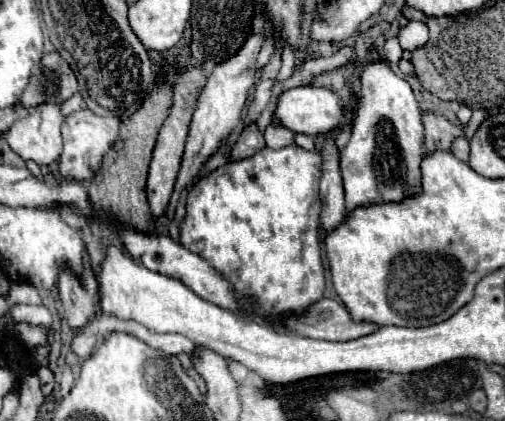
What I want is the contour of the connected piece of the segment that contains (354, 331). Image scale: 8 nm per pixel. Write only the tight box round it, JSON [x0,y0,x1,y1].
[285,298,379,340]

